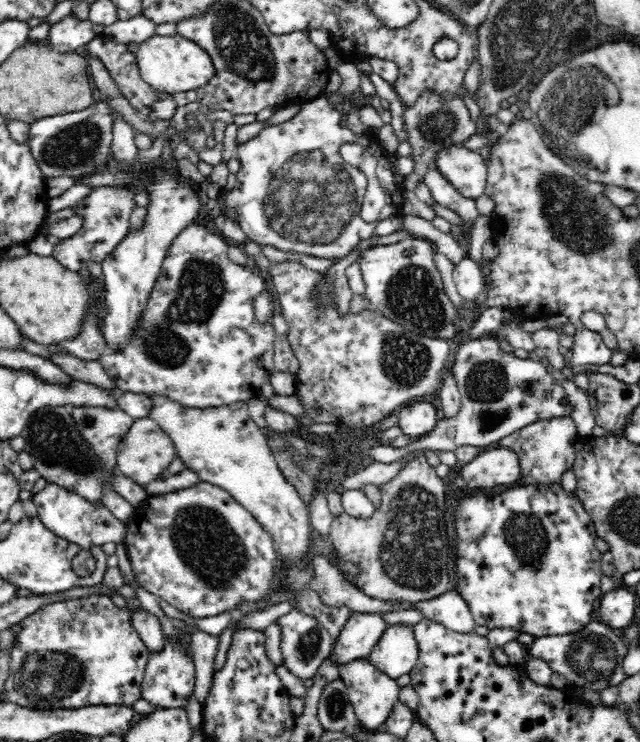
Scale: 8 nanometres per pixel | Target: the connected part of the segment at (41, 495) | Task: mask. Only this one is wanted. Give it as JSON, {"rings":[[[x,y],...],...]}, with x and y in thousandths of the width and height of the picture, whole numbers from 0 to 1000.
{"rings":[[[75,651],[69,660],[52,667],[50,674],[58,683],[58,697],[80,717],[134,741],[144,736],[159,737],[170,730],[189,733],[197,724],[197,704],[177,695],[159,677],[144,681],[134,673],[128,673],[128,668],[106,662],[91,652]]]}

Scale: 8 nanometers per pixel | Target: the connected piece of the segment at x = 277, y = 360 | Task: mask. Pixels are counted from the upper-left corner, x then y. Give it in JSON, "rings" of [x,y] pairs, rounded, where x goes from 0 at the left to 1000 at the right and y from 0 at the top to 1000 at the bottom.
{"rings":[[[430,419],[425,425],[423,438],[430,445],[428,469],[427,469],[427,493],[428,499],[436,501],[452,501],[463,505],[466,501],[466,484],[456,473],[450,461],[450,435],[441,427],[441,423]]]}

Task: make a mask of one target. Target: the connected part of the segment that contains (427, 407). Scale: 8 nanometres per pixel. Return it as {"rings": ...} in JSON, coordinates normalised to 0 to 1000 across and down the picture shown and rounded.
{"rings":[[[655,540],[625,553],[622,573],[630,585],[656,589],[672,582],[684,569],[681,550],[672,540]]]}

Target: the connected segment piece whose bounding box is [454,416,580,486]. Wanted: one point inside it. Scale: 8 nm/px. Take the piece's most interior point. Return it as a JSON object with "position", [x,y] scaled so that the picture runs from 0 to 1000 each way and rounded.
{"position":[852,604]}

